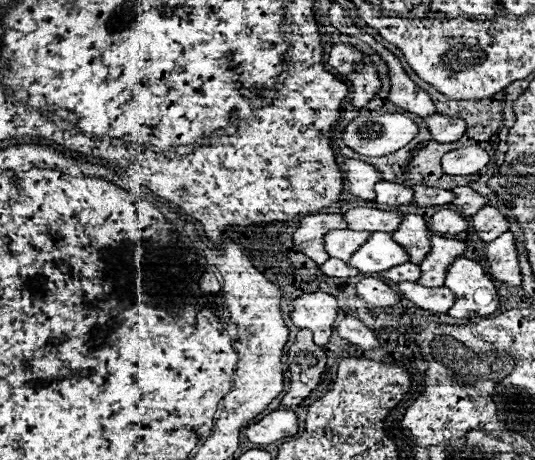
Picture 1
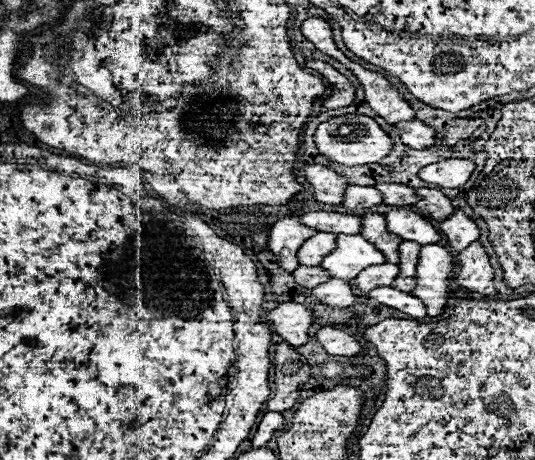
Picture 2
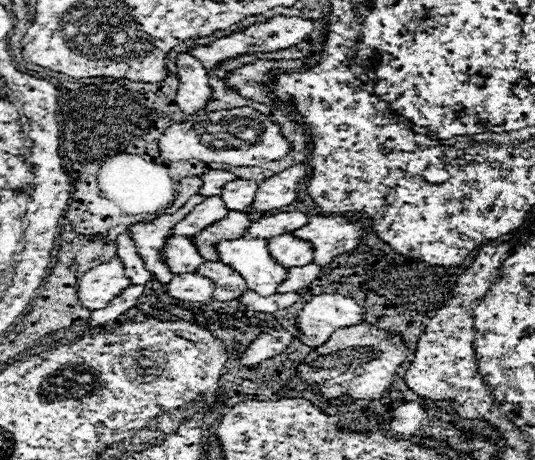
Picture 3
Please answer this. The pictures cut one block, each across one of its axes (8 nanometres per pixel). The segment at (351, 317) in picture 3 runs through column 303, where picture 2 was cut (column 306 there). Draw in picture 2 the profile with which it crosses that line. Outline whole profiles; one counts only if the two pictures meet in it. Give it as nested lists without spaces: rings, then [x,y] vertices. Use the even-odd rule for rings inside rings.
[[[284,302],[268,314],[268,324],[290,346],[302,346],[310,340],[308,328],[312,326],[312,318],[312,312],[304,304]]]

